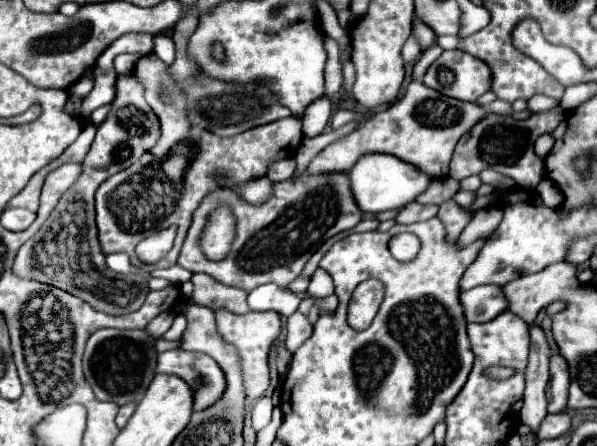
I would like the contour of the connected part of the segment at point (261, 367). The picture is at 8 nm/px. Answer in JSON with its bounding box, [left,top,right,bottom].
[215,309,281,403]

